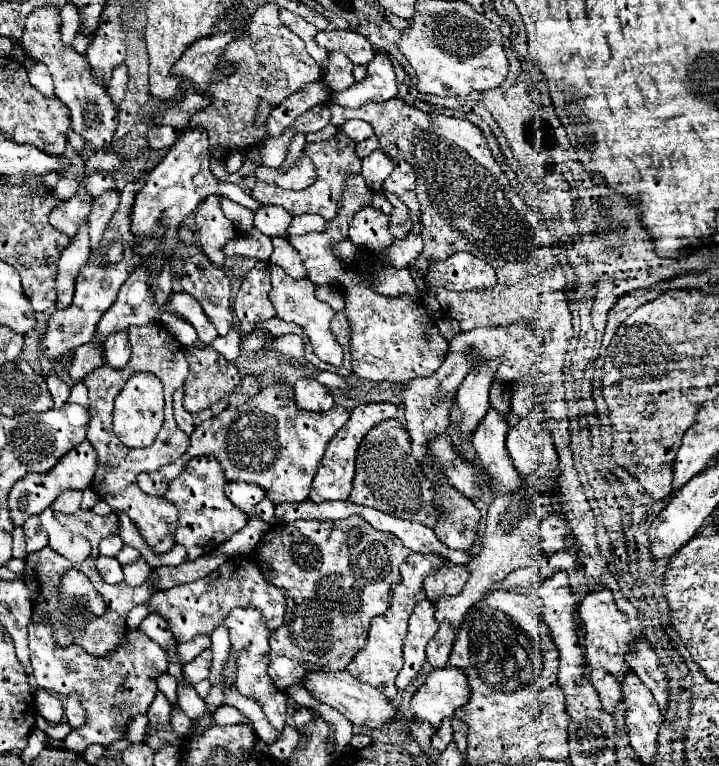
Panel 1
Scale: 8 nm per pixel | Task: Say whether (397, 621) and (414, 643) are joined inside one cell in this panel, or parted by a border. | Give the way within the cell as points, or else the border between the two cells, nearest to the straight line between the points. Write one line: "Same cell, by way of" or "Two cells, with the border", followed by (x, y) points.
Two cells, with the border (400, 693), (397, 690), (395, 680), (403, 667), (403, 644), (408, 634), (409, 618), (413, 613), (414, 607), (419, 602), (426, 600)

